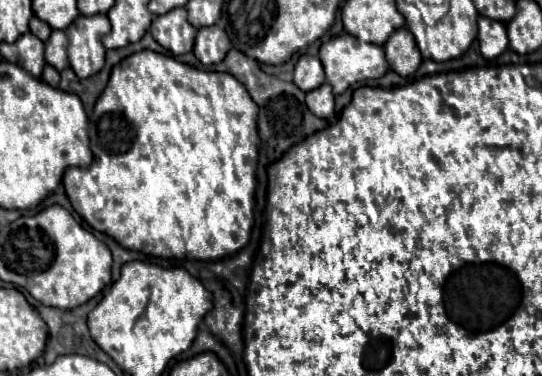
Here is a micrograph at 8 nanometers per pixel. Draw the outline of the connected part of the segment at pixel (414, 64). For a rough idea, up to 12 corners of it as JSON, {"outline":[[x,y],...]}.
{"outline":[[400,27],[384,43],[390,69],[402,77],[422,63],[416,41]]}

